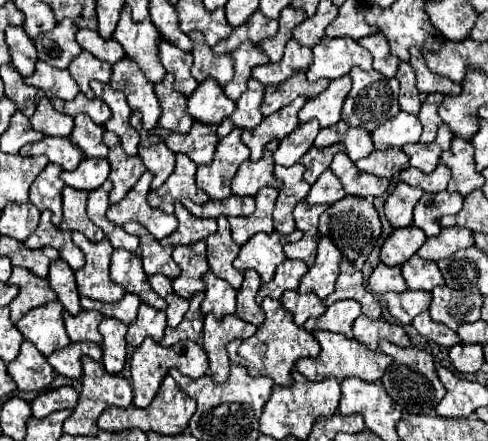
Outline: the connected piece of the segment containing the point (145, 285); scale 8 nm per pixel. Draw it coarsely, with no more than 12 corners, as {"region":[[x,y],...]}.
{"region":[[113,250],[111,280],[149,306],[167,302],[151,288],[141,258]]}

